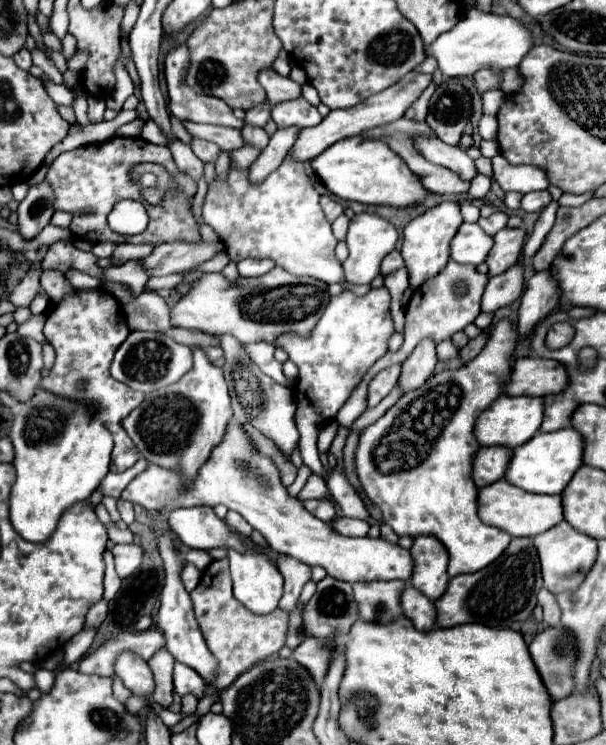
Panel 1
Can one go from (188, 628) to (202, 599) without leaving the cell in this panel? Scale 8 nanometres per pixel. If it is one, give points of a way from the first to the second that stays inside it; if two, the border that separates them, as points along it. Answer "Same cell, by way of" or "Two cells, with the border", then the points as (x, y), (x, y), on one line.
Two cells, with the border (190, 593), (194, 613), (203, 633), (203, 638), (207, 643), (207, 648), (218, 660), (218, 674), (216, 675), (213, 688)

